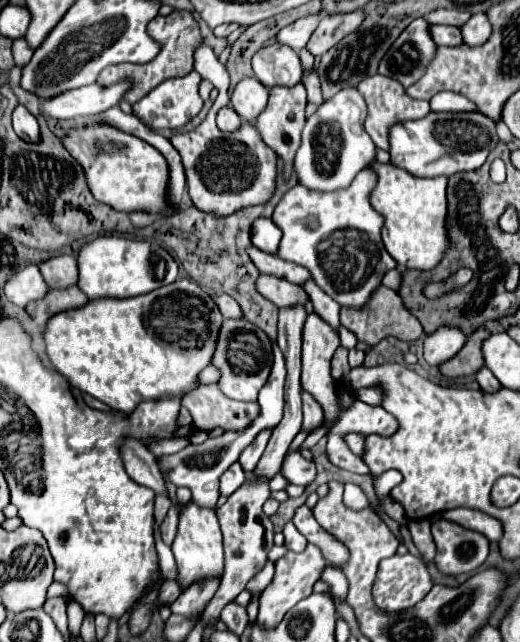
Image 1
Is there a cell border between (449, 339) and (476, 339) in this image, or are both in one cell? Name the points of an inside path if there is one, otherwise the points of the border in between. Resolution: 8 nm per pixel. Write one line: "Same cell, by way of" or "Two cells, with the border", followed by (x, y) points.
Two cells, with the border (434, 369), (442, 365), (443, 362), (454, 358), (455, 354), (458, 354), (459, 350), (463, 349), (468, 335)

